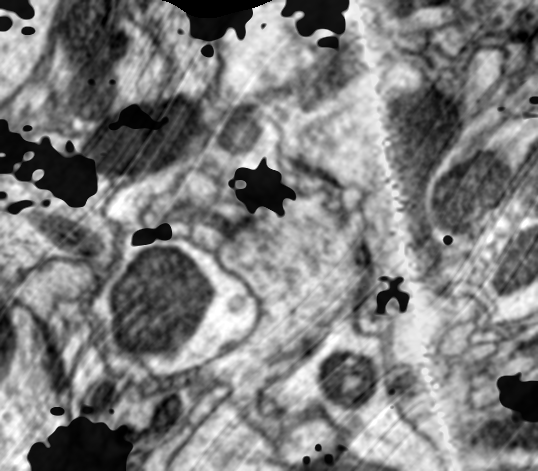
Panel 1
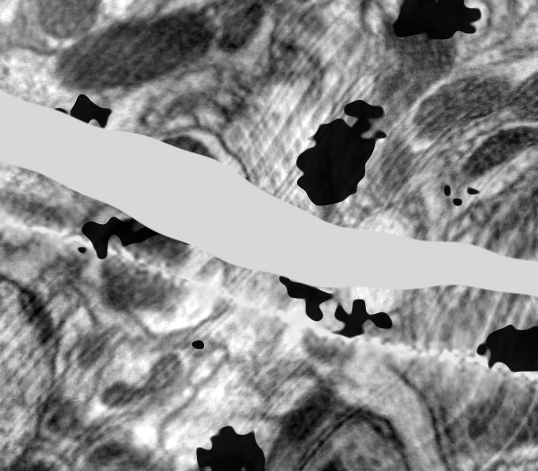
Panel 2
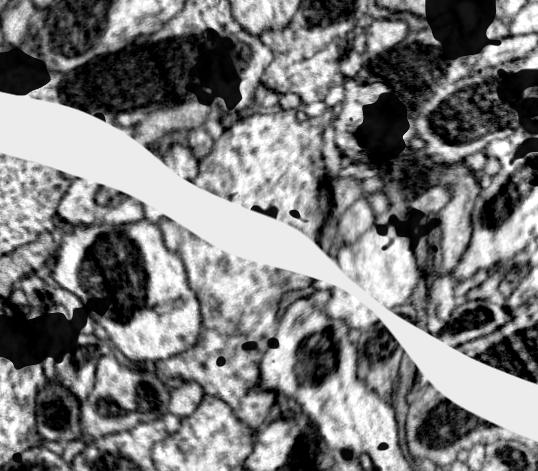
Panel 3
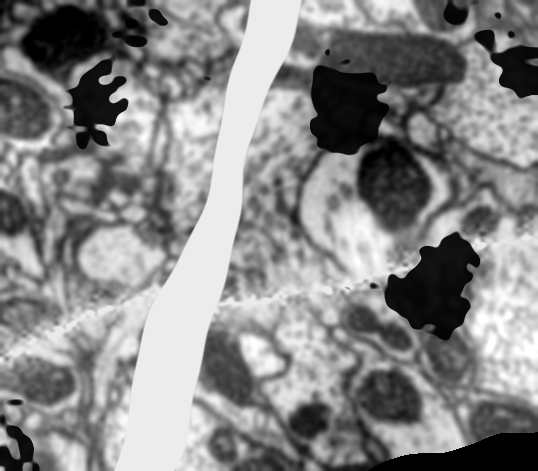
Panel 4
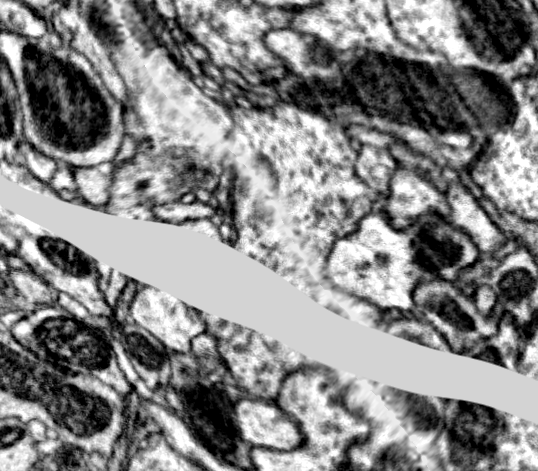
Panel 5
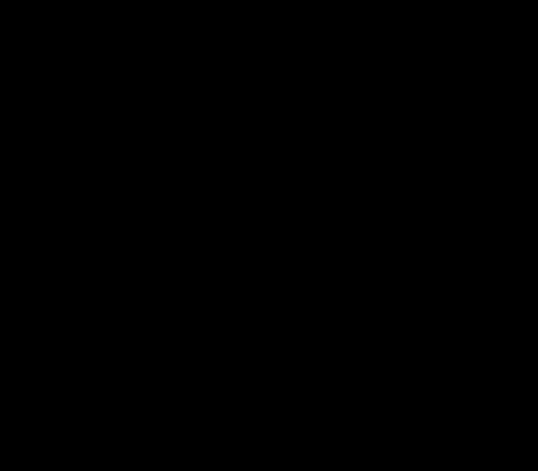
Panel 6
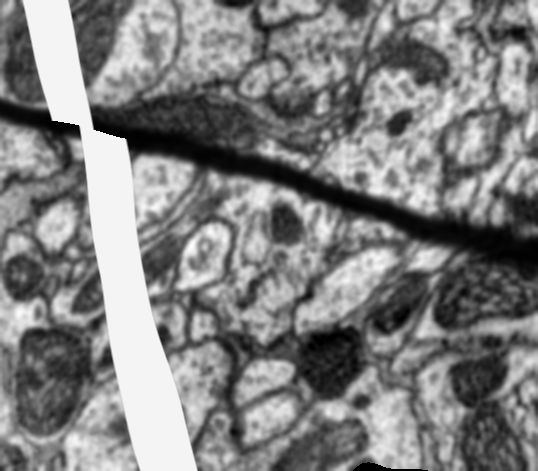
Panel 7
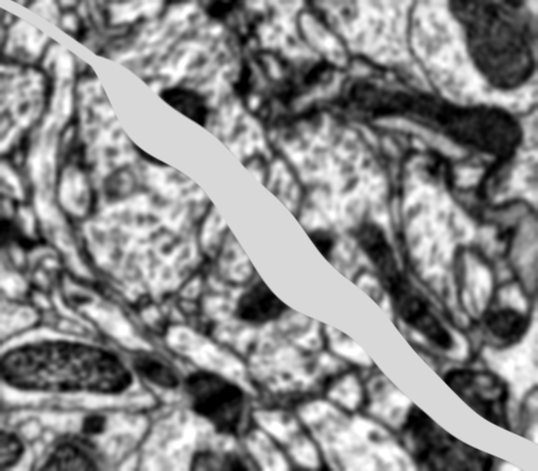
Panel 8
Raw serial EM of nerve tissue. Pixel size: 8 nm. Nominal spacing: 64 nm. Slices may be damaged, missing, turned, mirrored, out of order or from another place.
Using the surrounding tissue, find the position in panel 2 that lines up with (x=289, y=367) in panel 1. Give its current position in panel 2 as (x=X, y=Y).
(x=273, y=334)

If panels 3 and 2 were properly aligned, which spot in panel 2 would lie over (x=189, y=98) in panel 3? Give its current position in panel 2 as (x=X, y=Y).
(x=196, y=66)

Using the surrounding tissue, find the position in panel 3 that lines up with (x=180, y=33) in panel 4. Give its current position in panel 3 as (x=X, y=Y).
(x=308, y=67)

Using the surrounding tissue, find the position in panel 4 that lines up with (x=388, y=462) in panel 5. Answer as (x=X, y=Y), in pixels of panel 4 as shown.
(x=375, y=382)

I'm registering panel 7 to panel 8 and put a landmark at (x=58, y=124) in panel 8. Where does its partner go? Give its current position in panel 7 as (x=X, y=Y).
(x=499, y=107)

